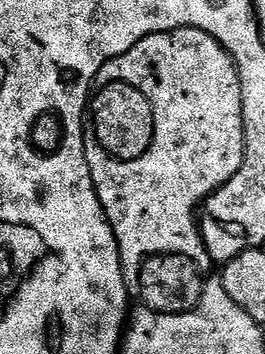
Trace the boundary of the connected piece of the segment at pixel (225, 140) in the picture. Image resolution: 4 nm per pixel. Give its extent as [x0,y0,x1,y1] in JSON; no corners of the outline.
[84,28,244,286]

